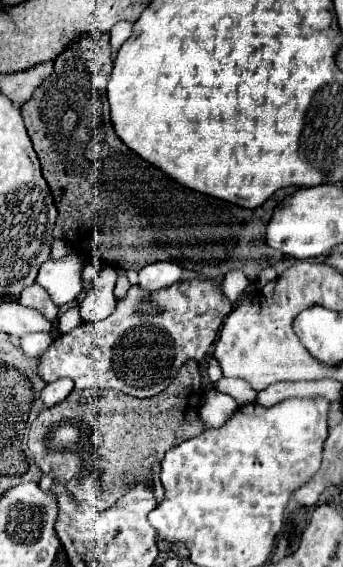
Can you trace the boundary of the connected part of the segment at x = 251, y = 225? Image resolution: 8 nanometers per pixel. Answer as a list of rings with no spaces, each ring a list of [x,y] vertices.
[[[104,34],[104,36],[82,36],[78,38],[68,50],[64,50],[56,62],[54,62],[54,72],[52,76],[34,92],[34,96],[20,108],[22,110],[22,118],[26,122],[26,130],[28,134],[32,134],[32,144],[34,144],[34,150],[40,158],[40,164],[42,164],[42,174],[44,174],[44,180],[48,182],[50,190],[52,190],[52,196],[54,196],[54,202],[56,202],[56,208],[58,208],[58,218],[56,218],[56,226],[54,226],[54,238],[60,238],[60,240],[66,240],[72,248],[76,248],[78,252],[84,254],[84,258],[96,258],[108,266],[114,266],[118,270],[142,270],[146,264],[152,264],[152,262],[176,262],[180,264],[184,270],[188,268],[190,272],[196,272],[198,276],[202,278],[224,278],[224,274],[228,274],[230,270],[242,270],[252,282],[256,280],[258,272],[262,268],[266,268],[268,264],[274,264],[274,260],[270,258],[264,258],[264,262],[256,262],[256,258],[252,258],[250,252],[270,252],[270,248],[266,246],[266,226],[272,218],[272,212],[276,208],[276,196],[272,196],[270,200],[266,200],[262,206],[254,208],[254,210],[246,210],[246,208],[240,208],[240,206],[234,206],[234,204],[228,204],[228,202],[222,202],[222,200],[216,200],[216,198],[210,198],[206,194],[198,194],[198,192],[192,192],[184,186],[178,186],[174,180],[166,178],[160,170],[156,170],[152,164],[148,164],[146,160],[142,160],[140,156],[136,156],[134,152],[128,150],[128,146],[114,134],[114,128],[112,128],[112,122],[110,122],[110,110],[108,110],[108,100],[106,100],[106,84],[108,84],[108,78],[112,74],[112,58],[110,58],[110,36]]]

